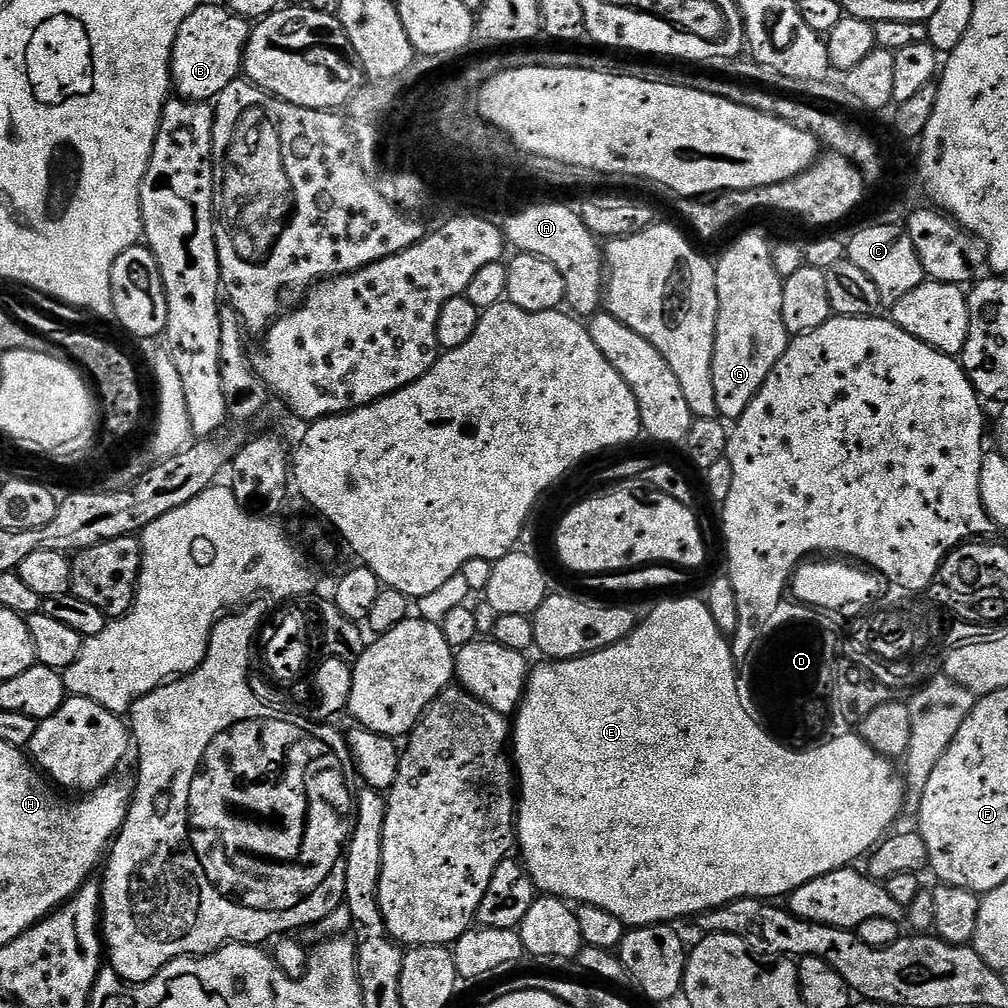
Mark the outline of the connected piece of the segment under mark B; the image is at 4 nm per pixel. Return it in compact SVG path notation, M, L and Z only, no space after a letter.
M205 2L182 22L172 47L172 88L181 100L215 101L217 96L241 75L244 51L253 25L234 14L223 3Z

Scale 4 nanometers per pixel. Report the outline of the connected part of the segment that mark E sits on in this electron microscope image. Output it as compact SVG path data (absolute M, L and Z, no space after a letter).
M691 594L691 595L690 595L690 596L688 596L688 597L684 597L684 598L683 598L683 602L681 602L681 604L667 604L667 605L666 605L666 610L661 610L661 611L660 611L660 613L659 613L659 614L658 614L658 618L654 618L654 619L653 619L653 621L652 621L652 622L651 622L651 624L650 624L650 626L649 626L649 627L646 627L646 628L645 628L645 629L643 629L643 630L642 630L642 634L638 634L638 635L636 635L636 636L635 636L635 638L633 638L633 639L632 639L632 638L628 638L628 639L627 639L627 640L623 640L623 641L622 641L622 642L618 642L618 643L617 643L617 644L616 644L616 647L614 647L614 648L612 648L612 649L611 649L611 650L609 650L609 651L606 651L606 652L602 652L602 651L599 651L599 652L597 652L597 653L596 653L596 652L595 652L595 653L594 653L594 654L590 654L590 655L589 655L589 656L579 656L579 657L578 657L578 658L574 658L574 659L573 659L573 660L557 660L557 661L555 661L555 662L540 662L540 663L544 663L544 664L540 664L540 665L538 665L538 666L537 666L537 668L536 668L536 665L535 665L535 667L533 667L533 668L532 668L532 669L531 669L531 672L530 672L530 675L529 675L529 678L528 678L528 689L526 689L526 691L524 691L524 699L523 699L523 700L521 700L521 701L520 701L520 709L518 709L518 710L517 710L517 711L516 711L516 715L515 715L515 717L514 717L514 731L513 731L513 732L512 732L512 733L511 733L511 736L510 736L510 744L511 744L511 747L512 747L512 748L513 748L513 749L514 749L514 768L515 768L515 771L516 771L516 772L517 772L517 773L518 773L518 852L519 852L519 848L520 848L520 852L521 852L521 854L520 854L520 853L519 853L519 855L520 855L520 856L521 856L521 857L522 857L522 863L523 863L523 865L524 865L524 867L525 867L525 868L527 868L527 870L528 870L528 874L529 874L529 876L531 876L531 878L532 878L532 881L533 881L533 882L534 882L534 883L536 883L536 886L537 886L537 889L539 889L539 891L540 891L540 892L541 892L541 893L543 893L543 895L546 895L546 896L559 896L559 897L560 897L560 899L562 899L562 900L567 900L567 901L569 901L569 902L575 902L575 903L576 903L576 904L577 904L577 905L582 905L582 904L589 904L589 905L590 905L590 906L598 906L598 907L599 907L599 908L601 908L601 909L602 909L602 910L610 910L610 914L614 914L614 918L618 918L618 919L619 919L619 920L620 920L620 921L621 921L621 922L623 922L623 924L625 924L625 926L631 926L631 927L634 927L634 928L641 928L641 927L642 927L642 926L646 926L646 925L647 925L647 924L672 924L672 923L673 923L673 922L677 922L677 921L676 921L676 920L684 920L684 919L686 919L686 918L687 918L687 916L692 916L692 918L698 918L698 917L700 917L700 915L702 915L702 913L704 913L704 912L709 912L709 911L710 911L710 910L714 910L714 909L715 909L715 908L720 908L720 907L721 907L721 906L723 906L723 904L729 904L729 903L730 903L730 902L734 902L734 901L735 901L735 900L741 900L741 899L742 899L742 898L754 898L754 899L755 899L755 900L759 900L759 901L761 901L761 902L764 902L764 901L767 901L767 900L768 900L768 899L769 899L769 898L776 898L776 897L772 897L772 896L781 896L781 898L784 898L784 897L787 897L787 896L788 896L788 895L789 895L789 894L790 894L790 893L792 893L792 891L793 891L793 890L795 890L795 889L796 889L796 888L800 888L800 887L802 887L802 885L804 885L804 884L805 884L805 883L806 883L806 882L810 882L810 881L811 881L811 880L813 880L813 879L814 879L814 878L818 878L818 877L819 877L819 876L821 876L821 875L822 875L822 874L830 874L830 873L831 873L831 872L833 872L833 871L834 871L834 870L838 870L838 869L839 869L839 868L846 868L846 867L849 867L849 866L852 866L852 865L855 865L855 864L856 864L856 863L857 863L857 861L856 861L856 859L858 859L858 858L859 858L859 856L861 856L861 858L864 858L864 857L867 857L867 856L868 856L868 855L869 855L869 853L871 853L871 851L872 851L872 849L873 849L873 848L875 848L875 847L876 847L876 845L877 845L877 844L879 844L879 843L880 843L880 841L881 841L881 840L883 840L883 839L884 839L884 837L885 837L885 836L887 836L887 835L889 835L889 832L890 832L890 829L891 829L891 828L892 828L892 827L893 827L893 825L892 825L892 826L891 826L891 824L892 824L892 823L894 823L894 822L895 822L895 820L896 820L896 819L898 819L898 818L899 818L899 816L900 816L900 814L901 814L901 815L902 815L902 813L903 813L903 812L904 812L904 811L905 811L905 781L904 781L904 780L903 780L903 779L902 779L902 776L901 776L901 773L900 773L900 772L899 772L899 771L898 771L898 773L896 773L896 768L895 768L895 766L894 766L894 765L892 765L892 764L891 764L891 762L890 762L890 761L888 761L888 760L887 760L887 758L886 758L886 757L884 757L884 756L883 756L883 754L882 754L882 753L880 753L880 752L875 752L875 750L874 750L874 749L872 749L872 748L871 748L871 746L870 746L870 745L868 745L868 744L867 744L867 742L866 742L866 741L864 741L864 740L863 740L863 738L862 738L862 737L860 737L860 736L858 736L858 734L851 734L851 735L849 735L849 736L846 736L846 737L842 737L842 738L834 738L834 740L833 740L833 741L832 741L832 742L829 742L829 743L827 743L827 744L826 744L826 745L824 745L824 746L818 746L818 748L817 748L817 749L806 749L806 750L804 750L804 751L796 751L796 749L795 749L795 748L791 748L791 747L789 747L789 745L788 745L788 744L787 744L787 743L784 743L784 742L781 742L781 744L779 744L779 742L778 742L778 741L776 741L776 740L775 740L775 738L774 738L774 737L772 737L772 736L775 736L775 735L773 735L773 733L772 733L772 732L771 732L771 731L769 731L769 729L768 729L768 728L767 728L767 727L765 727L765 725L764 725L764 724L763 724L763 723L761 723L761 721L760 721L760 720L759 720L759 722L758 722L758 721L756 721L756 720L755 720L755 718L754 718L754 717L752 717L752 716L751 716L751 714L750 714L750 713L748 713L748 712L747 712L747 710L746 710L746 709L744 709L744 704L743 704L743 702L742 702L742 701L740 701L740 688L739 688L739 686L738 686L738 685L736 685L736 678L737 678L737 679L738 679L738 669L737 669L737 666L736 666L736 664L735 664L735 663L734 663L734 661L733 661L733 658L732 658L732 645L731 645L731 643L729 643L729 641L728 641L728 640L727 640L727 639L726 639L726 636L725 636L725 633L722 633L722 632L720 632L720 631L719 631L719 630L718 630L718 626L717 626L717 625L716 625L716 623L715 623L715 622L714 622L714 618L713 618L713 617L712 617L712 615L711 615L711 614L710 614L710 610L709 610L709 609L708 609L708 606L707 606L707 603L705 603L705 601L704 601L704 600L703 600L703 599L700 599L700 600L696 600L696 598L697 598L697 597L696 597L696 596L695 596L695 595L692 595L692 594Z

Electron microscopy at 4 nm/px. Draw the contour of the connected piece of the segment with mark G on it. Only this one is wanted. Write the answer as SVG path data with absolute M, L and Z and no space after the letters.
M748 232L745 236L740 236L724 253L721 254L720 260L715 261L716 266L716 285L718 286L718 322L716 323L716 337L714 338L714 398L718 401L718 413L725 421L735 422L739 420L742 414L746 414L746 406L750 406L750 402L754 402L754 398L758 394L758 390L762 390L762 386L766 382L766 378L770 378L770 374L774 370L777 362L784 357L784 351L788 348L790 339L786 330L786 322L782 322L782 290L784 289L784 281L778 274L776 269L776 258L774 255L773 241L768 241L760 232Z

